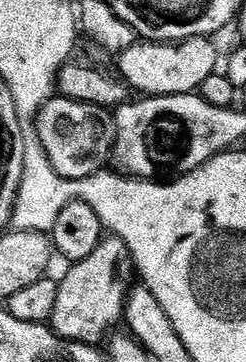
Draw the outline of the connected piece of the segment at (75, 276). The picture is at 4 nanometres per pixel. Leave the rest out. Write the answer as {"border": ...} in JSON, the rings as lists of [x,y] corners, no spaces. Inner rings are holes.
{"border":[[[99,243],[93,256],[72,263],[65,276],[60,277],[56,307],[50,320],[55,333],[65,339],[96,345],[101,338],[118,321],[122,321],[126,311],[126,291],[117,289],[119,284],[115,276],[119,256],[123,254],[120,247],[106,248],[106,243]]]}

